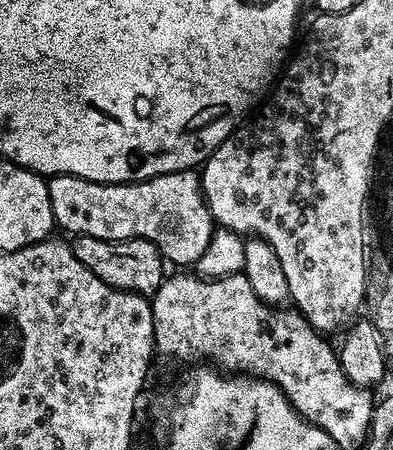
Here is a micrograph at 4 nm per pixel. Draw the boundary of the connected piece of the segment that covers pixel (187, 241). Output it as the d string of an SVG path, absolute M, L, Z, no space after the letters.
M196 169L171 172L142 182L92 182L74 174L55 174L48 179L48 183L54 223L60 229L62 226L70 230L70 235L90 234L99 240L142 238L155 244L162 259L169 264L174 262L177 268L192 267L207 250L207 244L211 244L215 223L205 203L201 175Z

